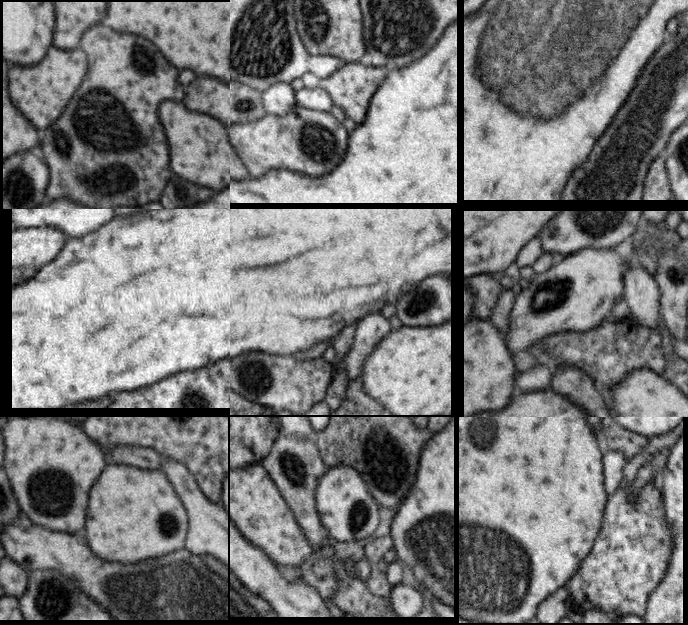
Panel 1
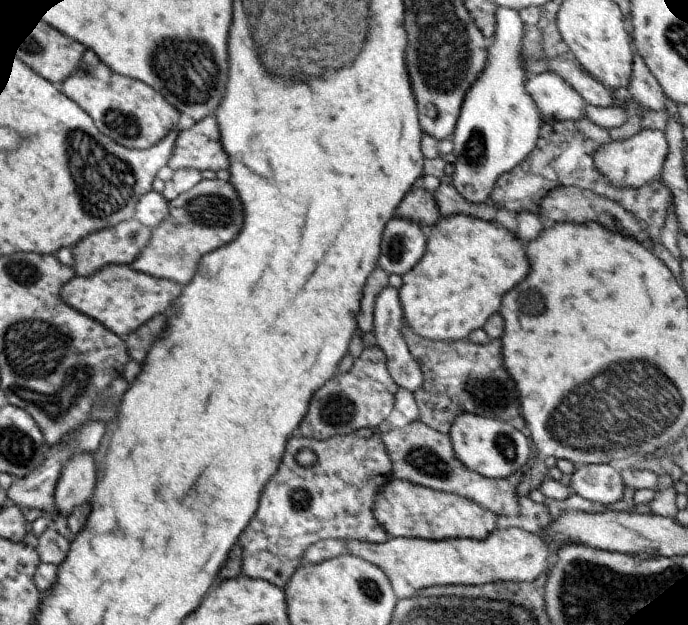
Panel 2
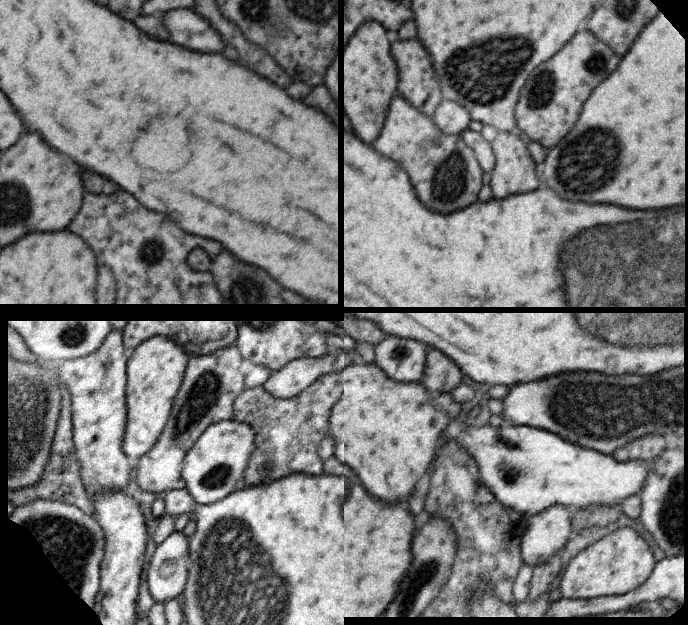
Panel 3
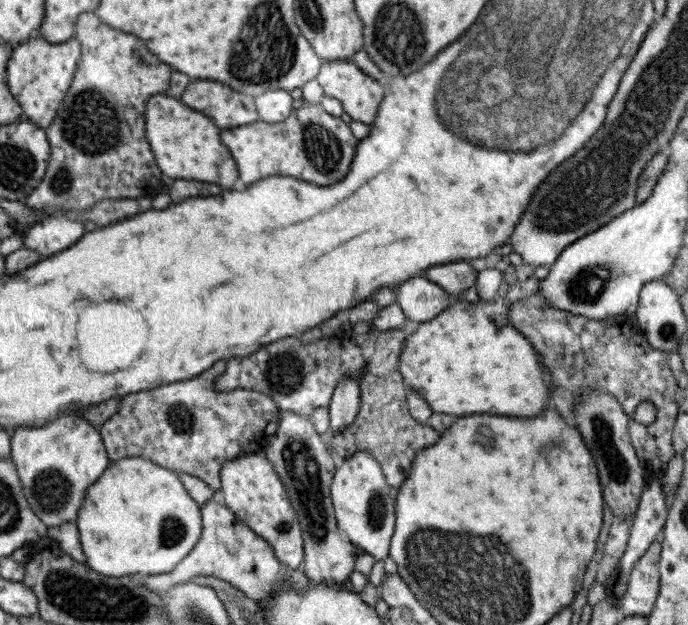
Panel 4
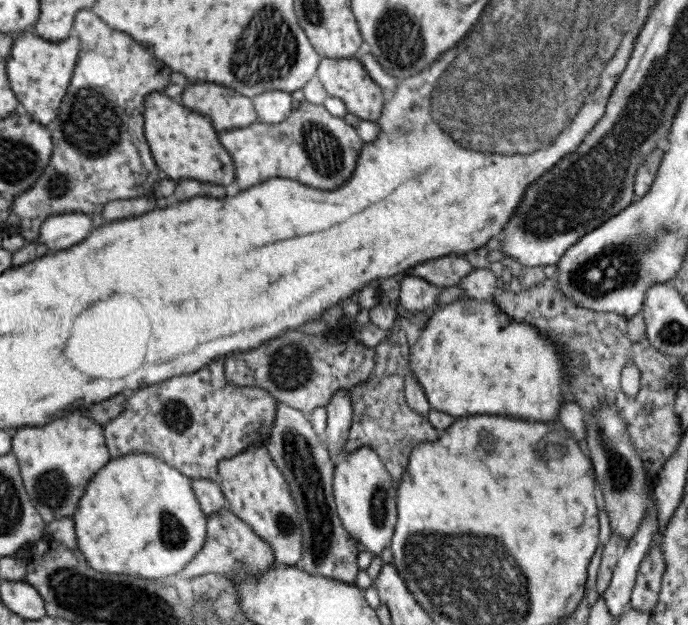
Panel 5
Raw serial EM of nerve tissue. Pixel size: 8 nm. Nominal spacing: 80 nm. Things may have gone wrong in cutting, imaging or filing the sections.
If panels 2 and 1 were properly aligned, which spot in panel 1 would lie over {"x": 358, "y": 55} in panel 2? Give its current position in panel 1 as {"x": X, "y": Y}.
{"x": 538, "y": 128}

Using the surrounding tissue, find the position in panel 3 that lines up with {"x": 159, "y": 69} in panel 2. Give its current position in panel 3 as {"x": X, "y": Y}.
{"x": 592, "y": 132}

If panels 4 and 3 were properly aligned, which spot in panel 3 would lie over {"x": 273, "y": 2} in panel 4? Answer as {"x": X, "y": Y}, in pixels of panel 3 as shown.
{"x": 526, "y": 48}

